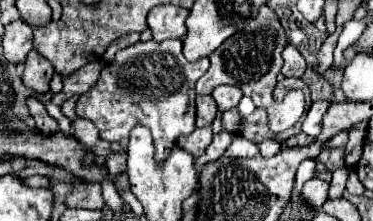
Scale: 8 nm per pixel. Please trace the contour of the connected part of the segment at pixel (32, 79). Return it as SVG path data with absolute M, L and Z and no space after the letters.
M30 50L24 64L26 64L26 70L22 74L24 86L34 90L36 94L46 94L50 90L48 84L54 74L54 66L50 66L50 62L46 62L46 58L38 54L38 50Z

